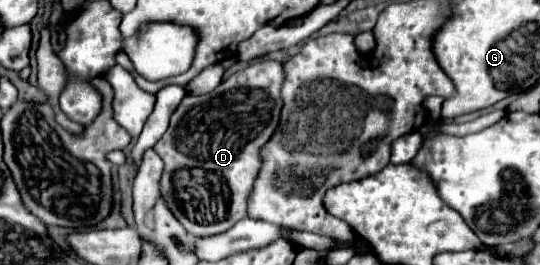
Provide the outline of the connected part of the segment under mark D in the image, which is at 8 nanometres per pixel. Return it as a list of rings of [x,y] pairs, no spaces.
[[[265,60],[231,74],[211,94],[193,96],[181,86],[165,86],[159,90],[155,108],[131,148],[129,158],[135,168],[139,168],[143,152],[149,148],[163,158],[161,194],[165,194],[169,210],[189,234],[213,236],[229,230],[247,216],[247,196],[261,166],[259,150],[279,124],[279,110],[283,106],[279,96],[281,82],[281,64]]]

